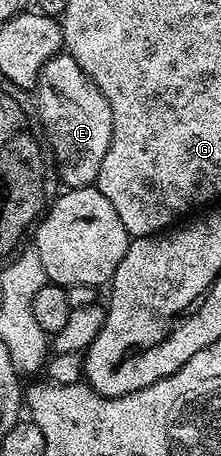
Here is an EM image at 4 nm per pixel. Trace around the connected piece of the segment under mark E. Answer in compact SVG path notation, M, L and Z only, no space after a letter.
M61 51L42 67L40 77L34 86L34 104L40 117L40 125L44 129L44 136L52 147L52 154L56 160L56 174L61 182L68 189L87 189L95 186L102 159L106 159L106 151L112 138L112 116L110 103L106 103L106 95L98 91L98 87L89 79L86 71L82 71L82 67L74 63L67 51Z

